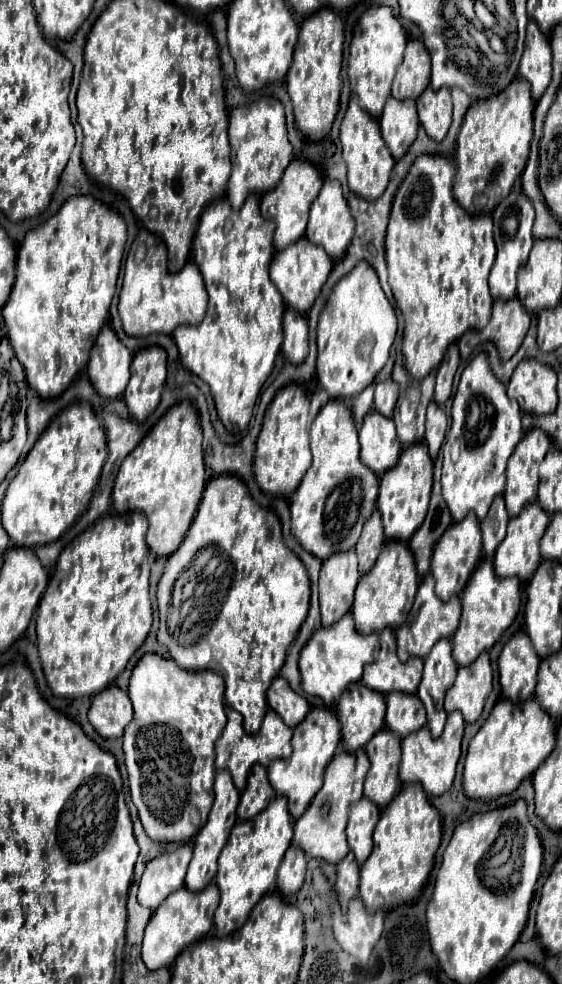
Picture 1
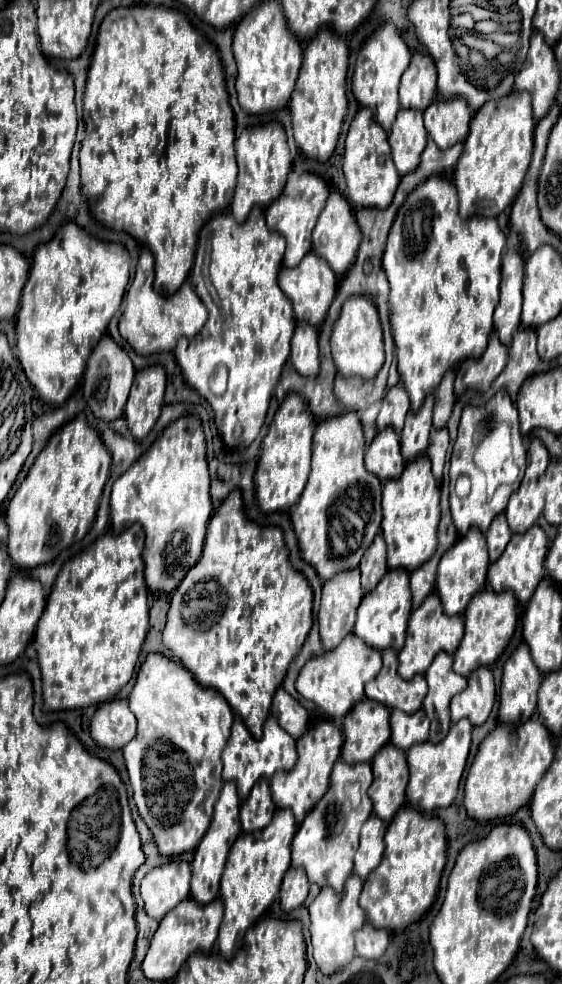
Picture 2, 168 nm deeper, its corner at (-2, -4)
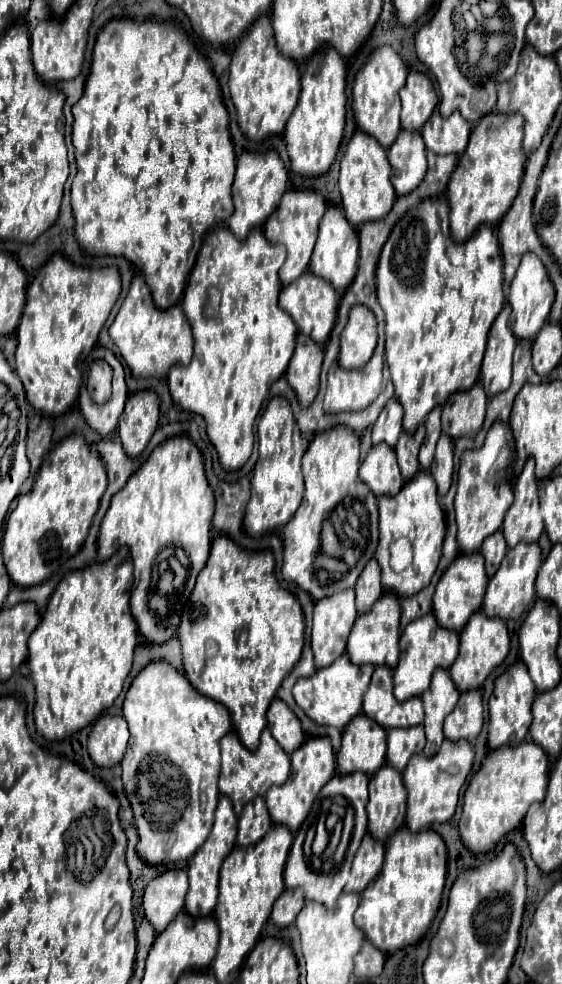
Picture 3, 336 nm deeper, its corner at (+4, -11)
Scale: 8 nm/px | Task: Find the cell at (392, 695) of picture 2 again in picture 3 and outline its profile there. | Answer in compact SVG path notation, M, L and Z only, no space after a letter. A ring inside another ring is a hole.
M378 666L364 694L364 714L382 728L406 728L424 722L424 706L420 698L398 702L392 694L392 670Z

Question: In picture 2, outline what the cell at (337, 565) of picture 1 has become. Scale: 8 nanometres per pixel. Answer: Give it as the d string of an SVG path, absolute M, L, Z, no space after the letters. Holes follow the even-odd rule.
M358 569L342 571L324 583L318 613L324 649L334 649L334 645L338 645L338 641L342 641L342 637L352 631L362 595L364 591L360 587Z

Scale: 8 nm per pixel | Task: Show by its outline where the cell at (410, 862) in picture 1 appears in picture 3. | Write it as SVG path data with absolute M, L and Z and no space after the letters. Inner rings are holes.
M400 828L400 832L392 834L392 840L386 844L386 858L382 872L368 884L368 888L360 894L360 906L354 914L356 926L366 934L366 938L384 954L392 954L400 948L418 944L422 936L428 932L442 900L442 890L446 882L446 846L438 832L424 830L424 832L408 832L408 828Z

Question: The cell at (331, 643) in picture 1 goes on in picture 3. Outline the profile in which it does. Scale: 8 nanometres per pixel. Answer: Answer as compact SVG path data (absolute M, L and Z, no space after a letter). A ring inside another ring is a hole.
M344 654L328 668L318 670L312 678L298 680L294 686L294 700L306 712L306 716L312 718L316 724L334 726L342 730L354 716L362 712L362 698L370 684L372 672L374 672L372 664L364 664L364 666L350 664L348 656Z

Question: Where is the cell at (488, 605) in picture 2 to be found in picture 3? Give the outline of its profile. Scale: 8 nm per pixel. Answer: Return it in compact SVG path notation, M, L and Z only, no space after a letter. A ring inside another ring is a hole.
M476 612L476 616L472 616L472 620L468 620L468 624L464 626L464 632L460 632L460 654L448 670L456 688L460 692L468 692L474 688L480 690L488 674L506 658L508 646L510 646L510 638L504 620L488 618L484 612Z

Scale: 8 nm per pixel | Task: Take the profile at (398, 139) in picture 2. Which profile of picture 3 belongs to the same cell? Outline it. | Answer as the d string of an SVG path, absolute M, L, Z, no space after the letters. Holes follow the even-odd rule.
M402 130L388 148L388 160L394 168L392 186L398 196L412 192L426 176L426 146L420 132Z

